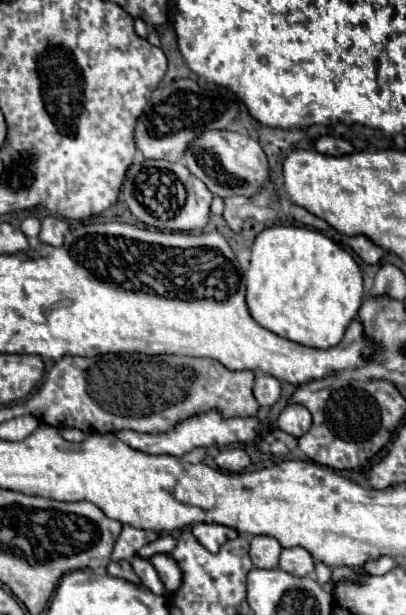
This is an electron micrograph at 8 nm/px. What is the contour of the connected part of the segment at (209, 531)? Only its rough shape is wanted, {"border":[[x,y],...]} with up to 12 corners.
{"border":[[197,523],[193,535],[197,541],[217,553],[237,531],[215,523]]}

